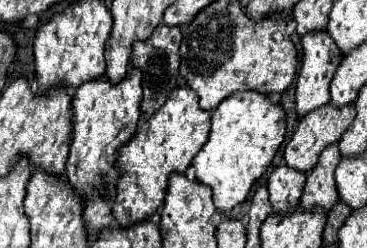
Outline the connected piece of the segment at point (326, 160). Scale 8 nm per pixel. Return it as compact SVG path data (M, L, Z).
M328 145L320 157L314 169L308 171L306 187L302 193L302 207L310 209L312 205L322 205L326 211L338 201L338 191L336 191L336 181L334 181L334 167L340 161L340 149L336 145Z

